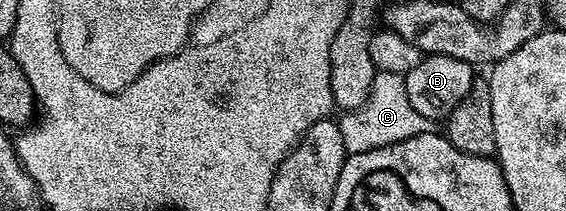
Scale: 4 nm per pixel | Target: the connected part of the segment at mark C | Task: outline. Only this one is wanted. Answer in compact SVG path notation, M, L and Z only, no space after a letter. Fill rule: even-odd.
M376 72L369 99L365 99L361 107L346 110L338 118L338 122L341 139L345 142L348 154L389 147L393 143L413 139L413 135L425 135L433 129L433 123L425 119L425 115L413 111L413 103L409 103L409 94L405 91L405 76L402 73Z

